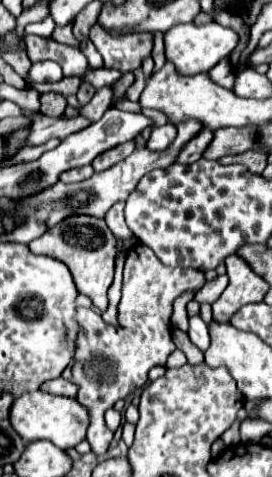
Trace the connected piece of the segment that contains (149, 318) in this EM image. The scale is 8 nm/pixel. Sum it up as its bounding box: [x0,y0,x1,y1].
[62,243,206,455]

